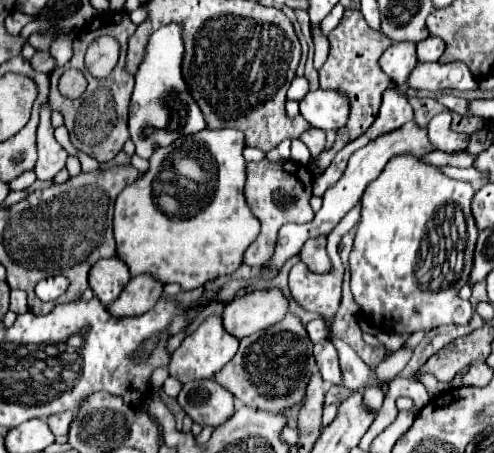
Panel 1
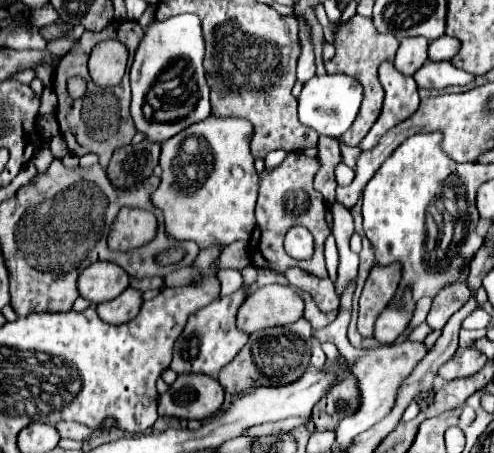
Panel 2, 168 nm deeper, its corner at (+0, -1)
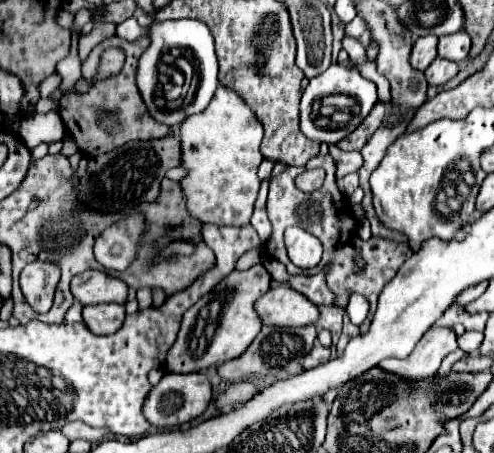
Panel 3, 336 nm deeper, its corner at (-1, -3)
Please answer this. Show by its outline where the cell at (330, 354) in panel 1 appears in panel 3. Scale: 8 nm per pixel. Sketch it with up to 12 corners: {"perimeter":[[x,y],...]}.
{"perimeter":[[319,343],[305,357],[305,369],[329,361],[329,349]]}

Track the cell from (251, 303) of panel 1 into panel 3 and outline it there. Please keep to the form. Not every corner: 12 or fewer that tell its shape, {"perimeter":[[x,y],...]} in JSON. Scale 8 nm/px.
{"perimeter":[[289,285],[255,301],[263,325],[313,325],[317,307]]}

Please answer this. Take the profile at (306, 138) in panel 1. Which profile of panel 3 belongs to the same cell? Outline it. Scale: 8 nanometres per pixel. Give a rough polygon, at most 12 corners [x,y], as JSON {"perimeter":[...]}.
{"perimeter":[[329,145],[329,155],[337,165],[337,181],[355,173],[363,165],[359,151],[341,151]]}

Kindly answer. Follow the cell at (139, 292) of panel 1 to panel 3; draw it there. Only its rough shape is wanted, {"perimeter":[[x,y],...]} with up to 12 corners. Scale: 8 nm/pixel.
{"perimeter":[[125,305],[85,307],[83,321],[93,333],[117,333]]}

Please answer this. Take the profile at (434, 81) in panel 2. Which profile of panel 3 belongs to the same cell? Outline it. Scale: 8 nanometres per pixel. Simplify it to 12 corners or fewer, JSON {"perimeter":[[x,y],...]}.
{"perimeter":[[437,57],[427,69],[429,85],[443,85],[459,73],[455,61]]}

